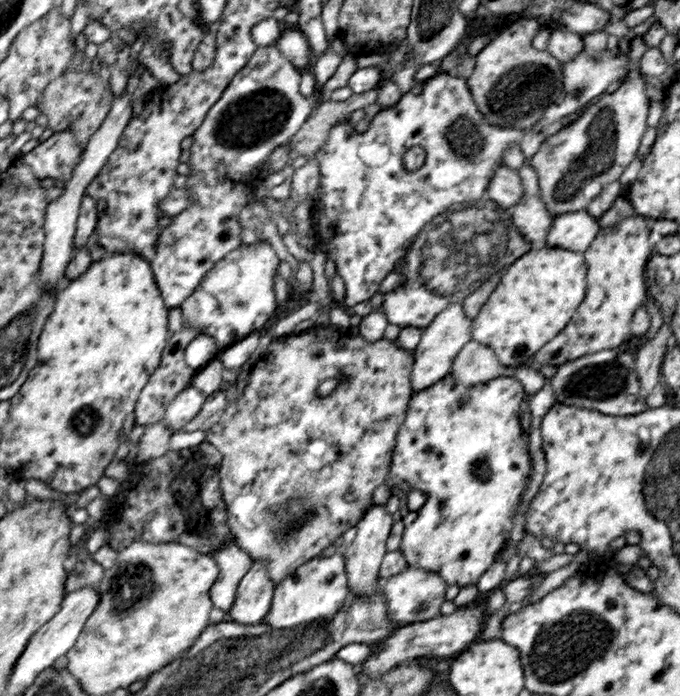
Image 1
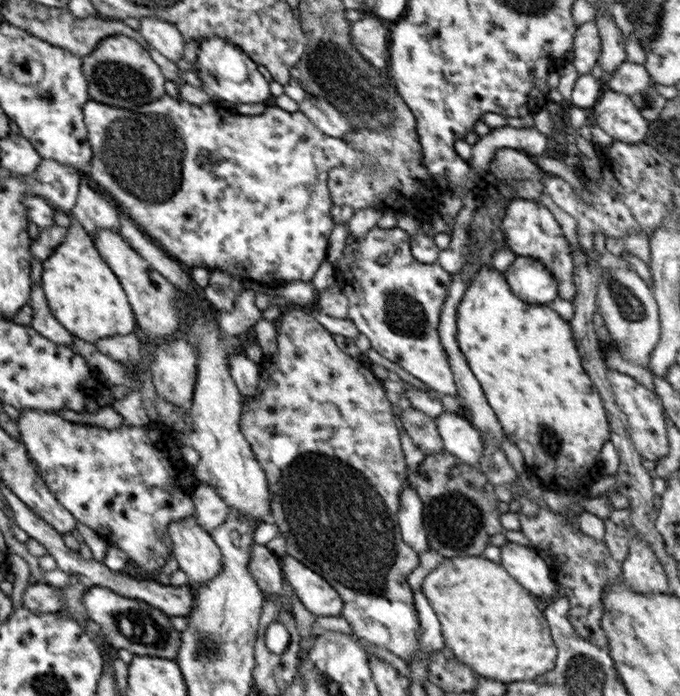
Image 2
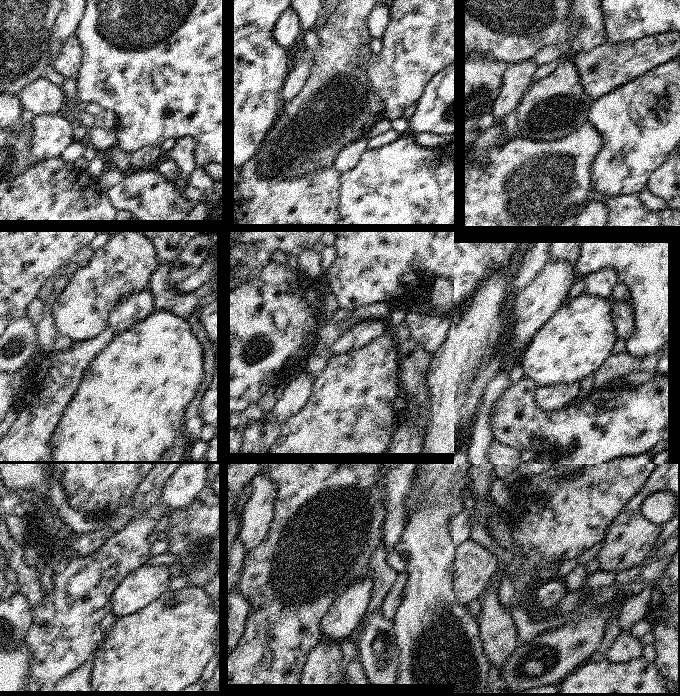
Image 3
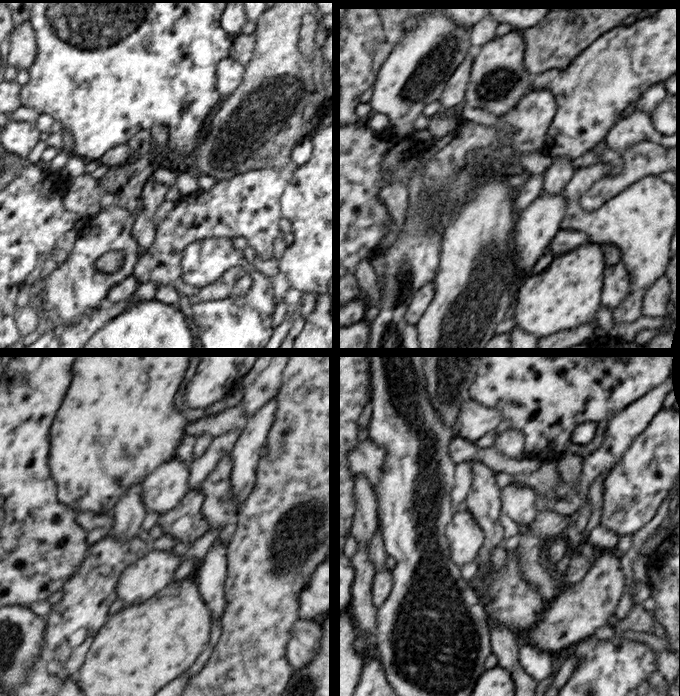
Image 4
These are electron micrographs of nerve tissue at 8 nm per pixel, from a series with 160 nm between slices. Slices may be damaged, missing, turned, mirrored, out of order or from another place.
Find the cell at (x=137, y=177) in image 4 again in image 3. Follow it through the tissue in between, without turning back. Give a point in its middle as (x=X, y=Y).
(x=149, y=199)

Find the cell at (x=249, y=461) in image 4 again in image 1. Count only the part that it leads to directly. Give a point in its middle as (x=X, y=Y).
(x=232, y=562)

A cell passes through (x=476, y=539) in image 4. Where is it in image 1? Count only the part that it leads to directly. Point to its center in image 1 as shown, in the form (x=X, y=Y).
(x=414, y=596)

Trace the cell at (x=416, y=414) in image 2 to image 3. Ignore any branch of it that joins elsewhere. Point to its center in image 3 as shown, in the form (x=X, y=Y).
(x=237, y=476)

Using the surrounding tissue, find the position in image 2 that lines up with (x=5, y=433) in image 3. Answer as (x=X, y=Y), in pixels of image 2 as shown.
(x=646, y=401)

